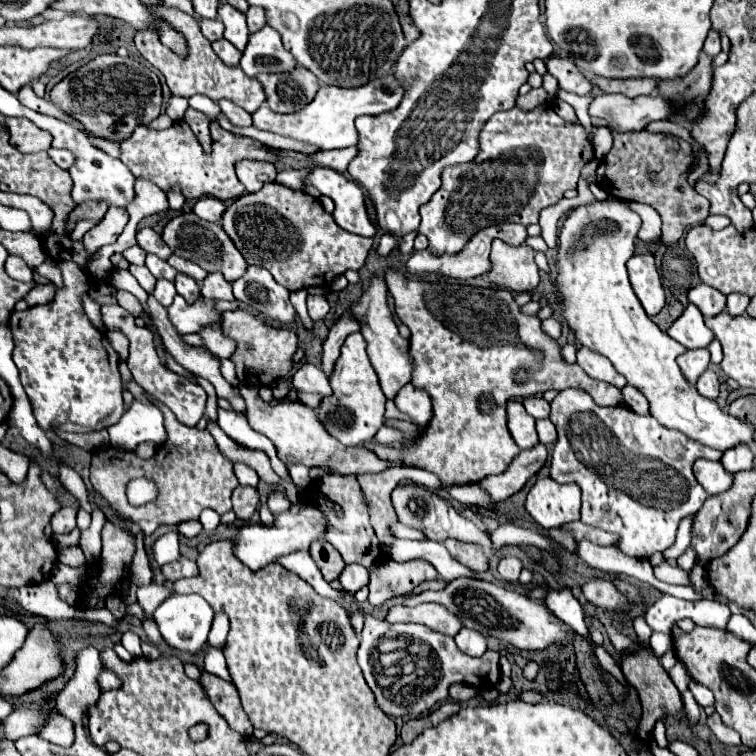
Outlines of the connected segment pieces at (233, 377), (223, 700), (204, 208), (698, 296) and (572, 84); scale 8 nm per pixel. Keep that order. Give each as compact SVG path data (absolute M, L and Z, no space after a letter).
M221 360L221 374L227 382L231 382L233 386L239 386L239 380L237 380L237 372L235 372L235 364L231 360Z
M203 672L201 686L205 688L205 692L207 692L211 704L215 706L215 710L227 720L227 724L235 732L249 738L253 734L253 724L251 724L249 716L241 708L237 688L233 684L227 684L225 680L209 674L209 672Z
M199 198L193 212L203 218L203 220L209 220L209 222L219 222L223 212L225 212L225 202L219 200L219 198Z
M699 284L689 290L689 302L693 302L701 310L701 314L709 318L709 316L715 316L725 310L727 298L719 290L715 290L707 284Z
M551 56L547 60L547 70L549 70L549 74L553 74L559 80L561 90L575 92L575 94L589 94L593 90L593 84L567 58Z

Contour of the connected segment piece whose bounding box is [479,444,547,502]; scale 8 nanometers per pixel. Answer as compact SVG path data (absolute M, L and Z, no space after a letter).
M537 444L531 450L521 450L505 472L487 476L479 484L489 492L493 500L501 502L519 492L527 484L527 480L543 468L545 462L547 462L547 448L545 444Z

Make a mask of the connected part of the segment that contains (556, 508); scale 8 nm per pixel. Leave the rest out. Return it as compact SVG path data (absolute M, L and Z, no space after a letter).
M551 478L537 480L531 488L525 510L533 520L547 528L559 528L563 524L579 520L579 488L575 484L559 484Z

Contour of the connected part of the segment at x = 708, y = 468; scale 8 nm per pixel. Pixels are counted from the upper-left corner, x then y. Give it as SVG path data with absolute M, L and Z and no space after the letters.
M701 458L701 460L695 462L693 472L695 472L697 482L705 488L707 494L725 492L733 484L733 476L723 468L721 462L713 462L713 460Z

